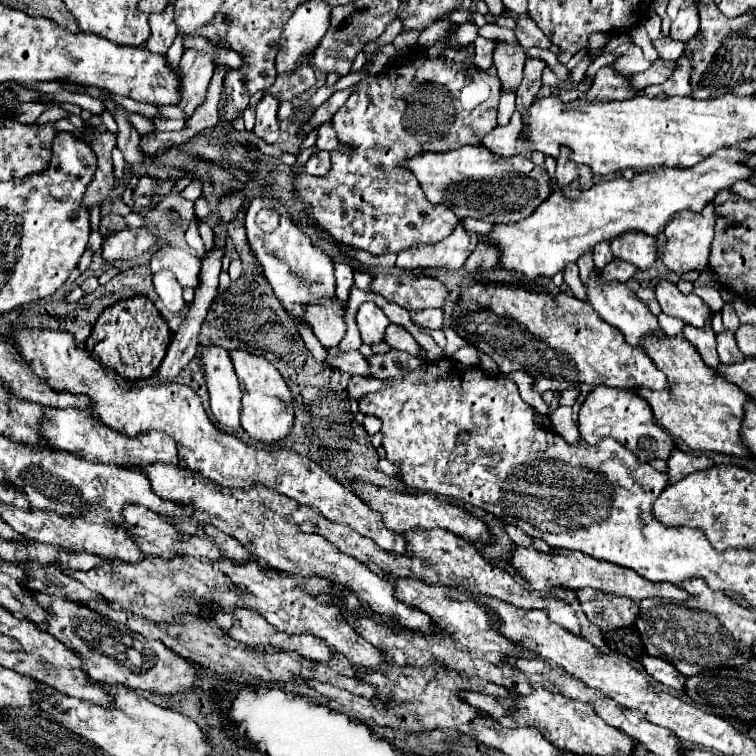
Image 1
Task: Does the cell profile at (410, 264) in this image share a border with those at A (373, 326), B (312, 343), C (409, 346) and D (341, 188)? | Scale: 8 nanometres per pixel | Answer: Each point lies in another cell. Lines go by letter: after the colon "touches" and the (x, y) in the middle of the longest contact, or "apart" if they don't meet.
A: apart
B: apart
C: apart
D: touches (430, 244)

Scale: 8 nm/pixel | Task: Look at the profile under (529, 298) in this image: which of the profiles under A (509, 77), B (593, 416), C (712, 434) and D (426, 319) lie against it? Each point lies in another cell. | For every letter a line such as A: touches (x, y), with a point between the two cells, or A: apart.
A: apart
B: touches (616, 387)
C: touches (658, 369)
D: touches (444, 316)

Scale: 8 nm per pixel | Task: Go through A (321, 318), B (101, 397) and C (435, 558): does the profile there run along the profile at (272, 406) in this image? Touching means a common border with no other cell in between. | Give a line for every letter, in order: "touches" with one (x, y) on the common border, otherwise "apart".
A: apart
B: touches (258, 444)
C: apart

